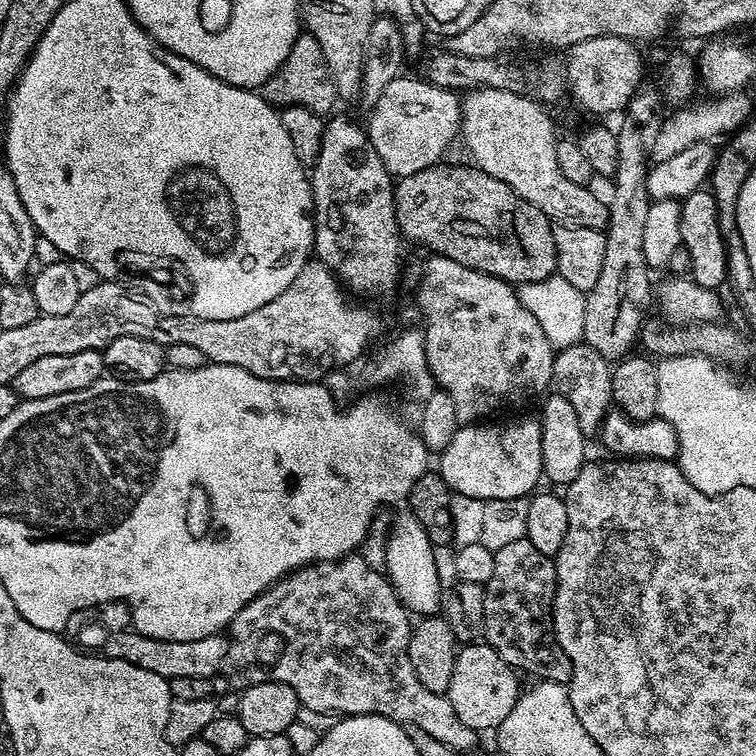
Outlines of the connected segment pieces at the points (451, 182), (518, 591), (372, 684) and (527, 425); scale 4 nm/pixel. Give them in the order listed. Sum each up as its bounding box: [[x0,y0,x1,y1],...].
[[395,162,557,286],[483,539,572,684],[226,554,478,754],[438,415,544,500]]

